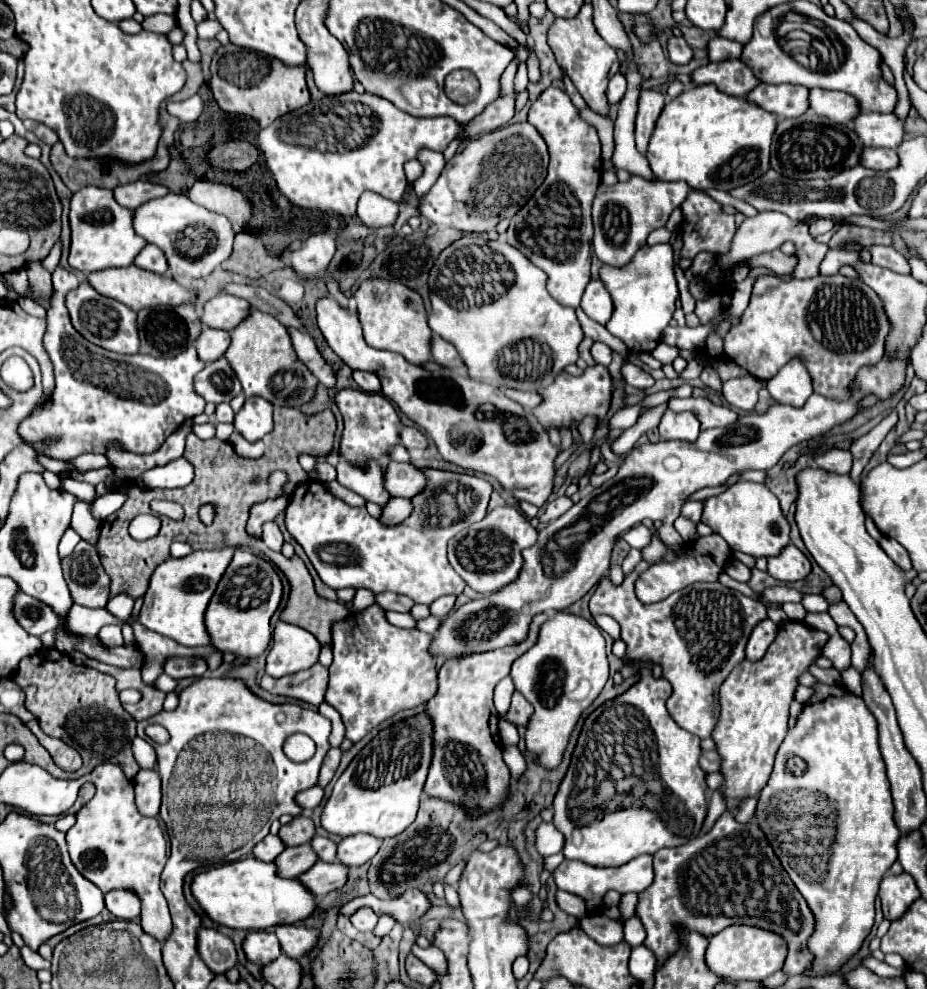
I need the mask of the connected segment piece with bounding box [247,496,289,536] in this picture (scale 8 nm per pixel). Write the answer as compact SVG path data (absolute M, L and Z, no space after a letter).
M279 496L279 498L269 498L265 502L255 504L251 508L251 514L249 514L249 524L247 524L249 528L247 530L253 532L253 534L257 534L257 536L261 536L261 524L265 520L273 520L279 512L283 512L287 502L289 502L287 496Z

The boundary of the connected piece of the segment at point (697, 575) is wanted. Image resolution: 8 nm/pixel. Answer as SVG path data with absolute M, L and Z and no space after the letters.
M711 534L711 536L703 536L697 538L693 542L687 542L683 546L683 552L671 560L671 562L659 562L653 564L647 572L643 572L635 584L635 592L637 598L645 604L649 602L659 602L663 598L667 598L669 594L693 584L693 582L717 582L719 576L725 570L727 560L731 558L731 548L729 544L719 536L719 534Z

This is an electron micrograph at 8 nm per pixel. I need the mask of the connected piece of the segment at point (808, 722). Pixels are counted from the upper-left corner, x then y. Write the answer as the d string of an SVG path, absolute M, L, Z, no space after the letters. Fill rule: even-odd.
M823 682L813 686L813 696L805 702L795 726L787 730L787 736L779 746L771 778L757 800L755 820L765 832L765 838L769 838L785 872L815 914L817 926L809 938L809 950L815 954L813 968L837 972L841 964L859 950L873 926L879 882L897 860L899 842L899 830L893 822L889 780L877 744L877 722L861 696L855 696L843 686L829 686ZM795 758L803 760L805 768L795 772ZM817 792L831 802L817 802Z

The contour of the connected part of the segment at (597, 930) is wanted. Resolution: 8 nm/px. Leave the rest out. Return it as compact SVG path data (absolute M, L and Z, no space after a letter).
M585 916L581 920L581 928L603 946L613 946L623 940L623 924L607 916Z

